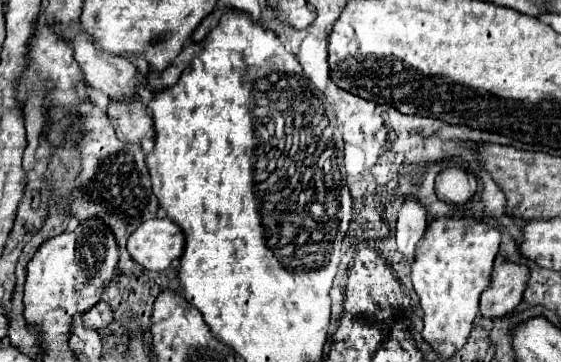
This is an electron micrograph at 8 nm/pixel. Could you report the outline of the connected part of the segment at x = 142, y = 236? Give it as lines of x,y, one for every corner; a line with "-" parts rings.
148,219
144,221
128,239
128,251
136,263
146,267
148,271
162,271
172,265
174,259
180,259
184,251
184,233
182,229
166,219

